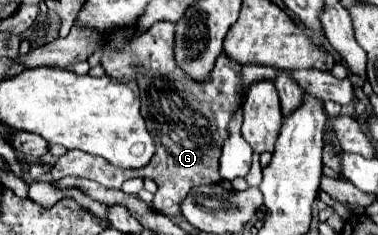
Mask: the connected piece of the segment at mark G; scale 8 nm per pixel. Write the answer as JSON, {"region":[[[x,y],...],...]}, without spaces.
{"region":[[[157,23],[149,31],[145,31],[141,37],[133,39],[131,45],[127,45],[121,51],[105,51],[101,53],[101,67],[107,71],[107,75],[115,79],[135,79],[141,89],[141,115],[147,121],[147,129],[151,137],[157,141],[153,161],[141,169],[117,169],[115,165],[109,165],[109,161],[101,161],[101,157],[93,157],[89,153],[81,151],[67,151],[63,157],[57,159],[57,163],[51,169],[51,179],[63,179],[63,177],[83,177],[101,183],[103,187],[109,189],[121,189],[121,183],[133,177],[147,177],[157,183],[157,193],[153,199],[153,207],[165,215],[177,215],[179,213],[179,203],[185,193],[193,185],[213,185],[221,177],[217,175],[217,165],[219,165],[219,155],[221,155],[221,145],[225,141],[225,123],[229,123],[229,113],[237,109],[237,97],[233,97],[233,85],[237,85],[237,69],[241,65],[237,61],[231,61],[227,55],[221,55],[217,59],[217,65],[213,73],[209,75],[209,81],[205,85],[193,85],[177,65],[173,65],[173,23]]]}

